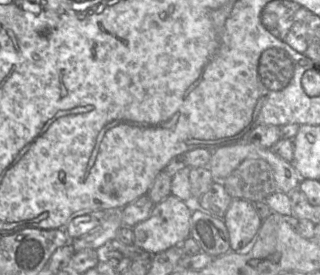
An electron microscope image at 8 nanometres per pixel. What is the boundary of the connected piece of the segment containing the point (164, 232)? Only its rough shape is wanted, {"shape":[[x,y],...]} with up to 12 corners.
{"shape":[[170,194],[133,227],[151,255],[191,234],[193,206]]}

